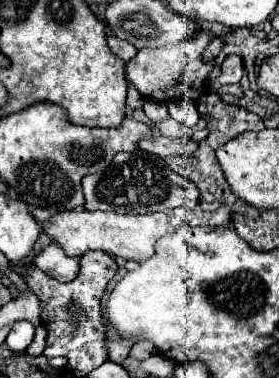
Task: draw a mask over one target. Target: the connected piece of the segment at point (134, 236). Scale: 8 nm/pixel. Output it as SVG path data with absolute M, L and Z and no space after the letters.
M177 207L167 213L149 213L149 215L121 215L121 213L103 213L103 211L91 213L85 209L75 209L75 211L63 211L51 215L43 223L43 233L47 233L51 241L57 243L69 257L81 257L91 249L99 249L109 255L145 261L153 255L153 247L157 239L165 235L165 231L169 231L171 227L177 227L179 223L219 227L219 225L227 225L229 221L231 221L229 207L219 207L217 211L201 211L201 209L191 211L185 207Z

